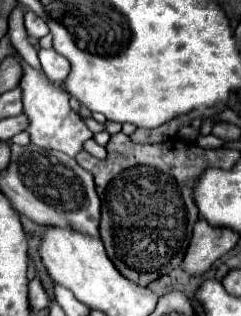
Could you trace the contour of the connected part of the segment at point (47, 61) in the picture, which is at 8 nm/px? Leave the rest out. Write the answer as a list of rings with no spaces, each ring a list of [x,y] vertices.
[[[40,49],[38,57],[40,57],[42,71],[46,73],[46,77],[50,81],[62,83],[64,77],[68,77],[70,65],[68,65],[68,61],[64,57],[60,57],[60,53],[56,53],[54,49]]]

